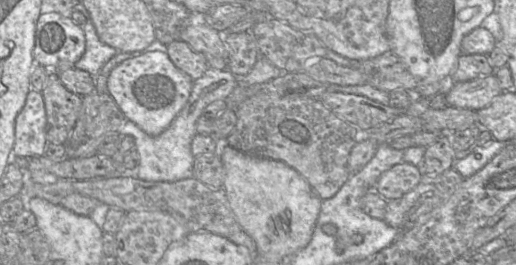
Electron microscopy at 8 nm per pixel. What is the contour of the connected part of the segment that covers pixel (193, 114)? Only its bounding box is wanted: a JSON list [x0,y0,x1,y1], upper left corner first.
[117,68,237,182]

